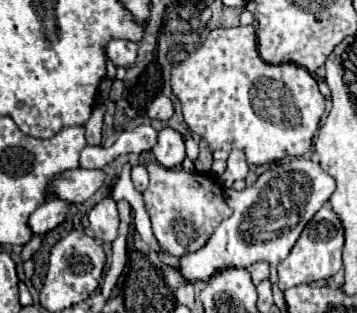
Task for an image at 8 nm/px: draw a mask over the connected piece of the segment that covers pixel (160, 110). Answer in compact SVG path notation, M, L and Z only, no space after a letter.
M159 94L147 108L147 114L149 118L155 118L155 120L169 120L173 116L173 104L167 96Z

